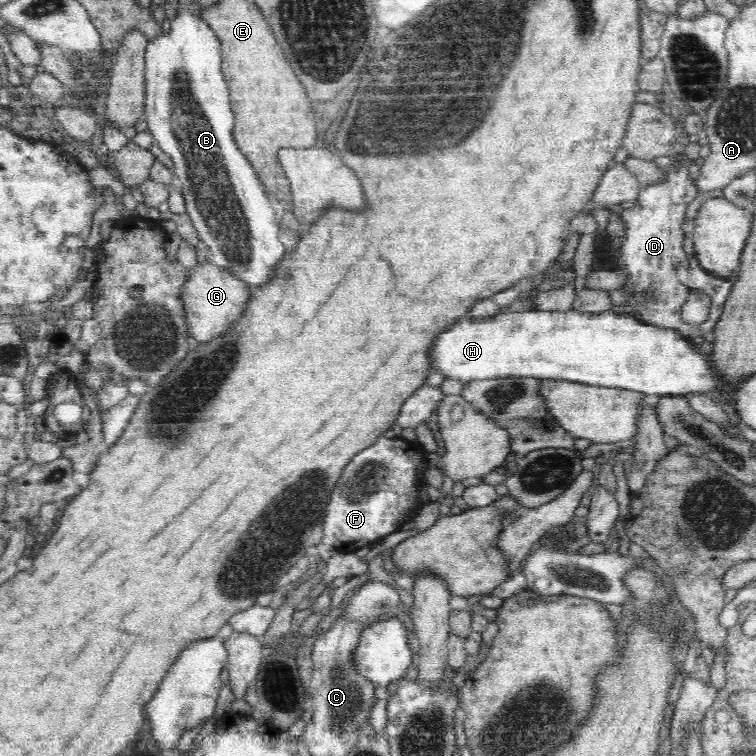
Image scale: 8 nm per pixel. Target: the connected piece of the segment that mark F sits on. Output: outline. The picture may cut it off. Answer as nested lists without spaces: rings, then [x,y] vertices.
[[[380,436],[372,444],[360,450],[344,468],[336,488],[332,490],[330,504],[326,508],[321,542],[334,546],[338,553],[363,553],[375,542],[396,530],[400,516],[418,512],[420,500],[412,504],[414,482],[424,474],[426,450],[418,442]]]

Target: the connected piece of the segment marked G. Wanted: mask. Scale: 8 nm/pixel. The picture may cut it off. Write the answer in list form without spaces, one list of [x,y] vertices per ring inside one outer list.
[[[212,262],[198,265],[192,274],[188,274],[179,296],[183,301],[187,328],[192,338],[205,343],[227,332],[236,322],[246,309],[252,286],[232,275],[228,270],[215,266]]]

